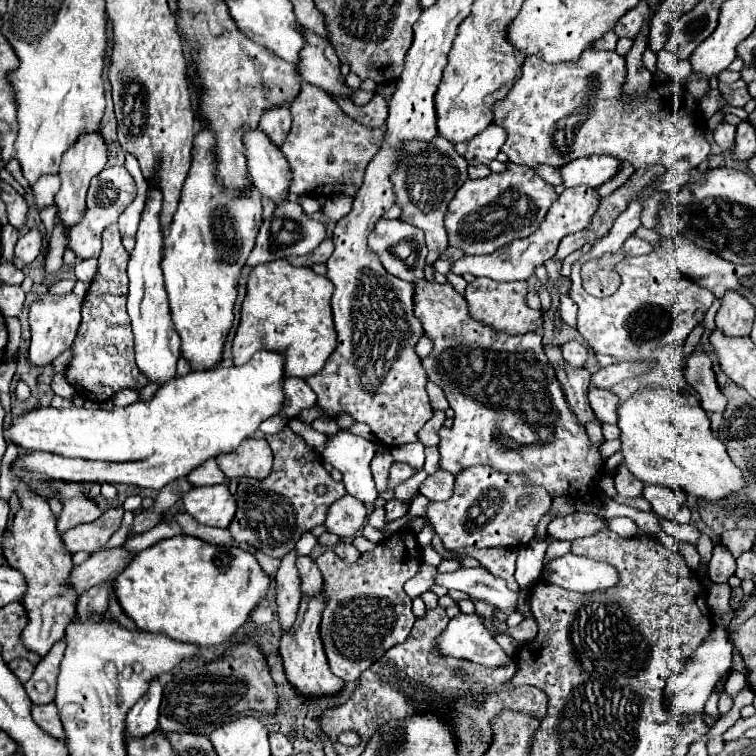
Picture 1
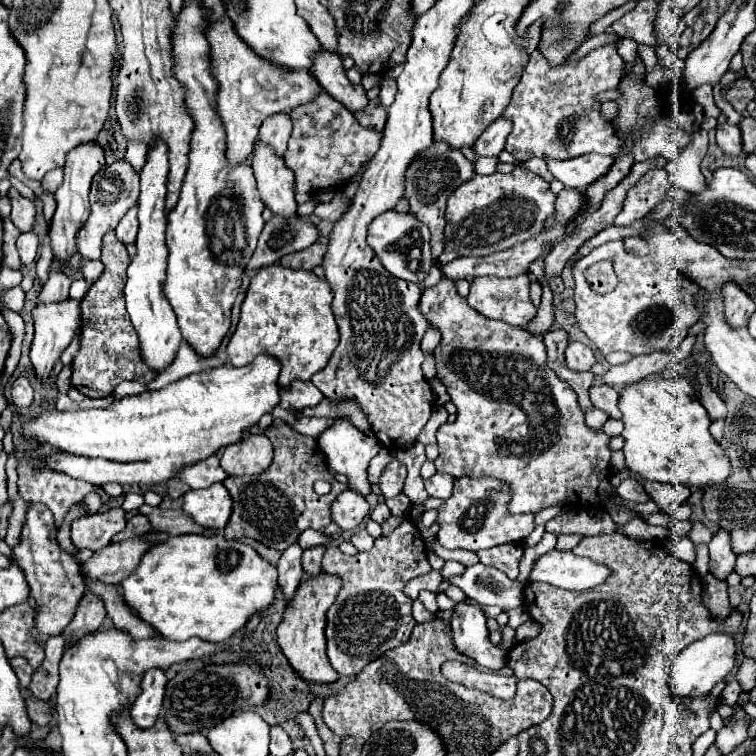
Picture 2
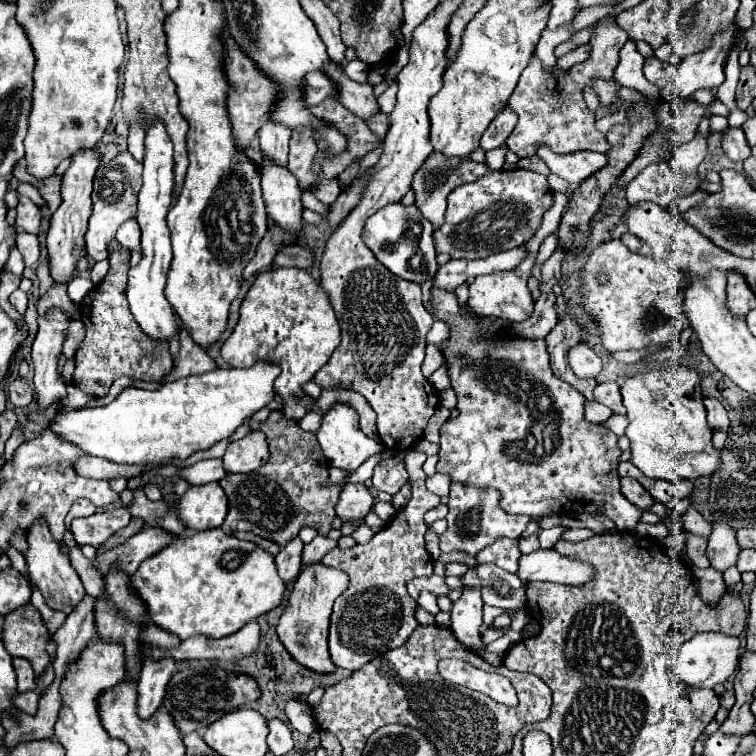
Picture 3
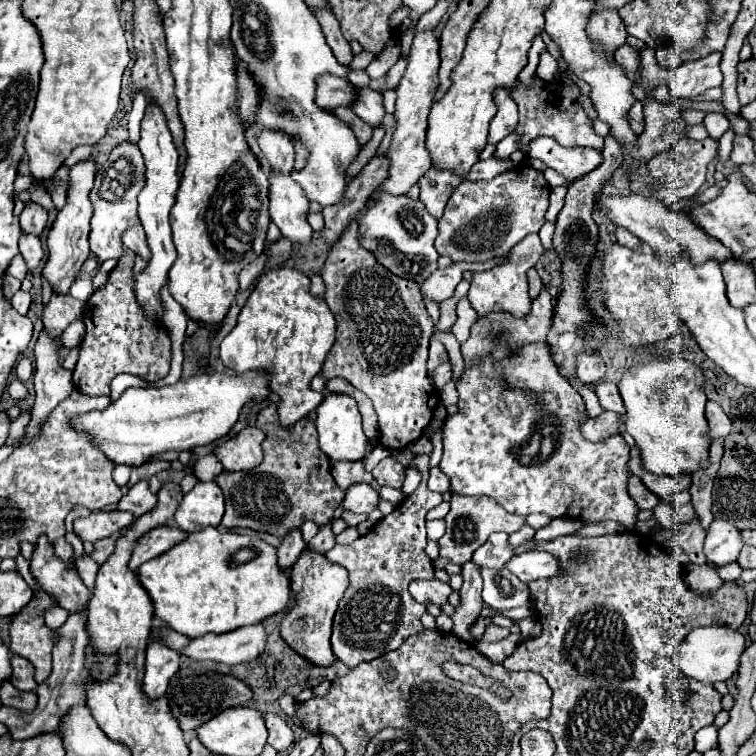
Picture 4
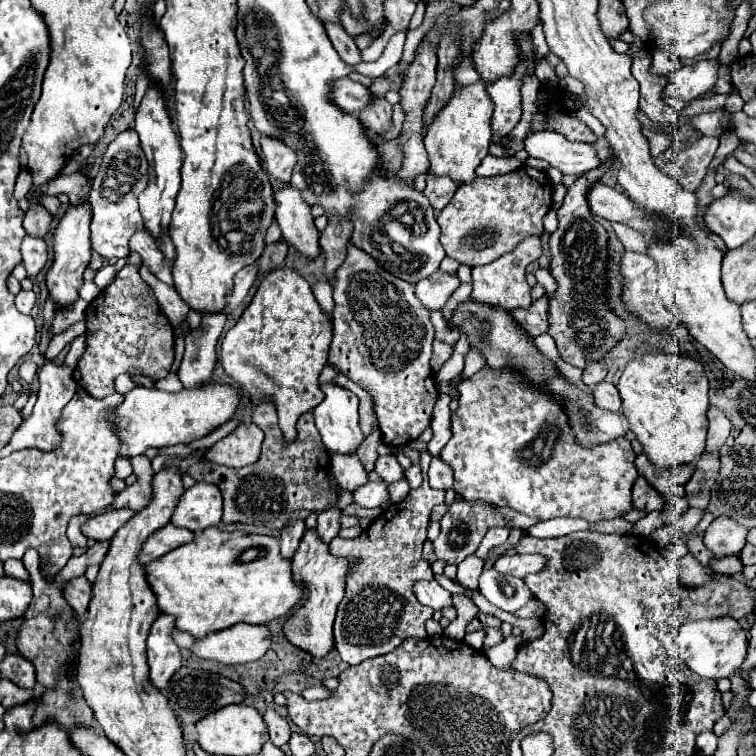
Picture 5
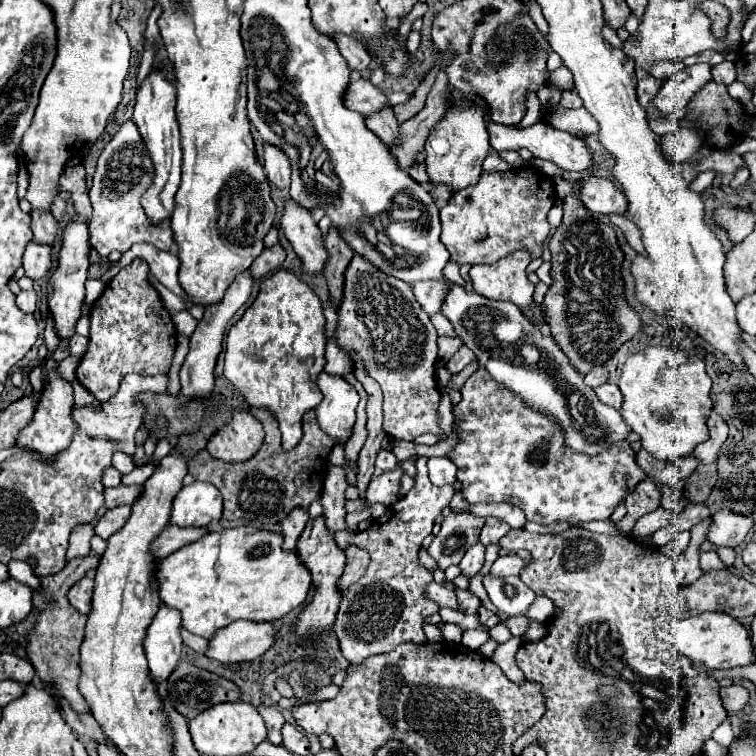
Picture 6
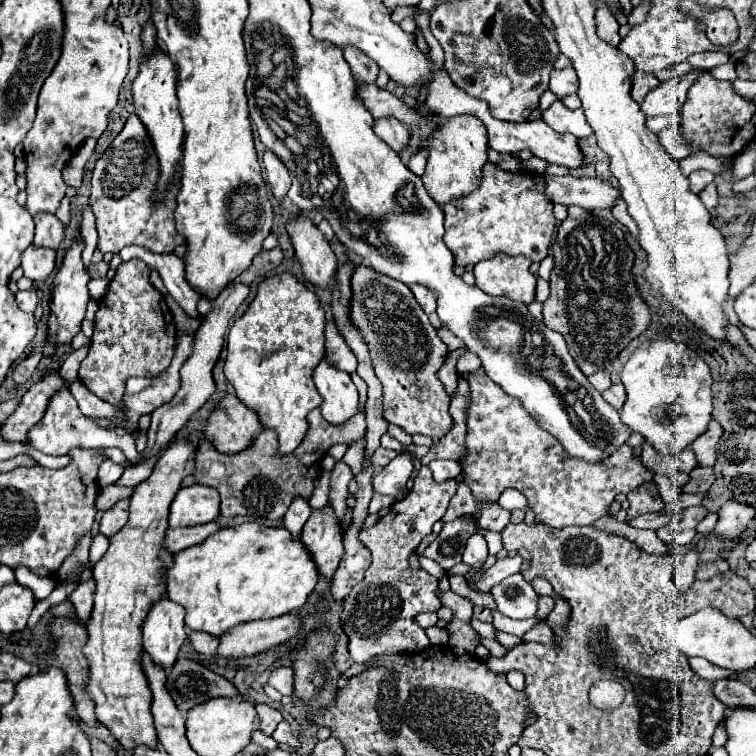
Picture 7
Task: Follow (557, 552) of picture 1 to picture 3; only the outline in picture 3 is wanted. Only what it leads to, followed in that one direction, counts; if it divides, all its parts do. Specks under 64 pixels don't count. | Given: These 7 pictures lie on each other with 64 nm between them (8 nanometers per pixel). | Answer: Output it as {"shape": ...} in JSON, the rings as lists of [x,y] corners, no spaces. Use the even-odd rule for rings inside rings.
{"shape":[[[578,528],[578,530],[566,530],[560,538],[562,540],[568,540],[568,542],[582,542],[582,540],[586,540],[590,536],[594,536],[594,532],[588,532],[584,528]]]}

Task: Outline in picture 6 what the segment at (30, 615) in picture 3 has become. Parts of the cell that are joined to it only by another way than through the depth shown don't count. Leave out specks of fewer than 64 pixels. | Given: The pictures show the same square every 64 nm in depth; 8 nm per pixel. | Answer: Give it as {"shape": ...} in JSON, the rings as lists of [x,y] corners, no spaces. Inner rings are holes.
{"shape":[[[90,552],[86,556],[76,556],[72,558],[64,570],[60,570],[54,576],[42,576],[40,578],[40,590],[34,592],[34,612],[36,612],[36,626],[28,632],[28,646],[26,646],[26,654],[28,660],[32,662],[32,666],[36,668],[36,674],[40,678],[40,682],[44,684],[52,684],[52,688],[56,688],[56,694],[66,698],[70,702],[70,706],[76,712],[90,712],[86,700],[80,696],[78,690],[78,680],[80,680],[80,642],[84,638],[84,624],[86,618],[72,608],[72,604],[66,598],[68,588],[72,588],[72,584],[76,584],[76,580],[80,580],[88,570],[96,568],[100,562],[100,556]]]}

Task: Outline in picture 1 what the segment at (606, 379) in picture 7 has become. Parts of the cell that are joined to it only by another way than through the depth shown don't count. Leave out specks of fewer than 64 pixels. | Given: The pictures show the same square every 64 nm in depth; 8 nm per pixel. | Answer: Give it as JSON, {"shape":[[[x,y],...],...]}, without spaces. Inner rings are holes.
{"shape":[[[572,340],[572,342],[562,344],[562,356],[570,366],[584,366],[584,362],[588,358],[588,350],[582,344]]]}

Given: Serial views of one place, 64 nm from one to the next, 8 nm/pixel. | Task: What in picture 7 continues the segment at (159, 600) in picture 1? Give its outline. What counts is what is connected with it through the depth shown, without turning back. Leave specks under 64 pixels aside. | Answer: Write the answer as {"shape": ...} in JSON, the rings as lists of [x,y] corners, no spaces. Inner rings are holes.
{"shape":[[[256,522],[222,528],[204,542],[178,552],[172,560],[172,566],[166,570],[166,596],[186,610],[184,622],[190,630],[208,632],[212,636],[220,636],[220,632],[226,632],[232,624],[276,618],[302,608],[318,582],[316,564],[300,540],[292,540],[282,526],[268,528]]]}

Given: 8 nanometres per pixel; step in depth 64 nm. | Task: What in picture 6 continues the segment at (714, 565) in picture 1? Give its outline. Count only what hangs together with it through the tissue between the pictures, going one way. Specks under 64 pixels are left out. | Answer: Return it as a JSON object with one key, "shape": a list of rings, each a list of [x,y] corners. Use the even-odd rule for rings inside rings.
{"shape":[[[730,510],[716,512],[712,516],[712,522],[714,526],[710,526],[706,540],[712,542],[714,546],[728,546],[728,548],[738,548],[754,526],[750,516],[732,514]]]}

